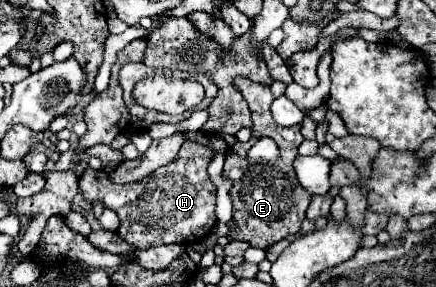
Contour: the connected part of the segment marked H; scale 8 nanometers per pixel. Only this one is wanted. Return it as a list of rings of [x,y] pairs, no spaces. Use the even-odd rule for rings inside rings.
[[[185,141],[181,151],[177,153],[175,161],[167,163],[153,171],[153,175],[145,177],[139,183],[131,185],[113,185],[107,181],[107,171],[93,171],[91,167],[79,179],[79,189],[83,191],[85,201],[101,201],[107,209],[113,209],[119,219],[121,227],[117,229],[119,237],[133,247],[153,247],[153,245],[167,245],[167,243],[197,243],[211,233],[215,227],[215,185],[207,175],[207,165],[213,157],[213,151],[197,141]],[[171,233],[173,239],[167,239]],[[151,241],[151,242],[146,242]],[[146,244],[146,246],[145,246]]]

